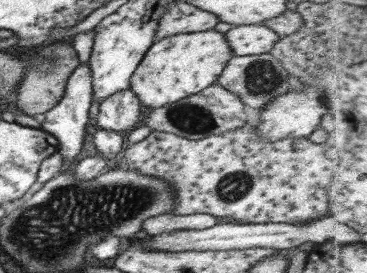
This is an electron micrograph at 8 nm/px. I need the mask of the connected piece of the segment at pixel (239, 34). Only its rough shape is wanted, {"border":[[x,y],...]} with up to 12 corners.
{"border":[[264,24],[224,32],[235,56],[269,52],[278,36]]}

